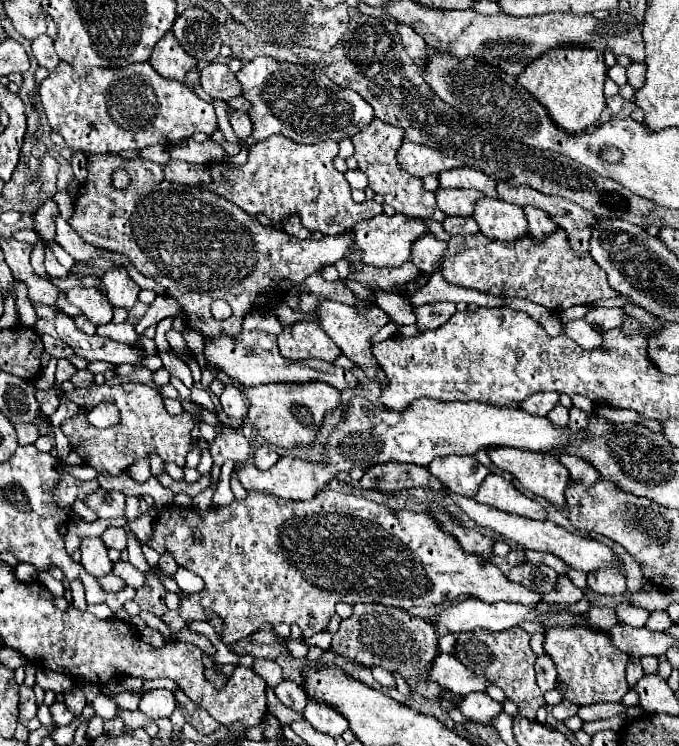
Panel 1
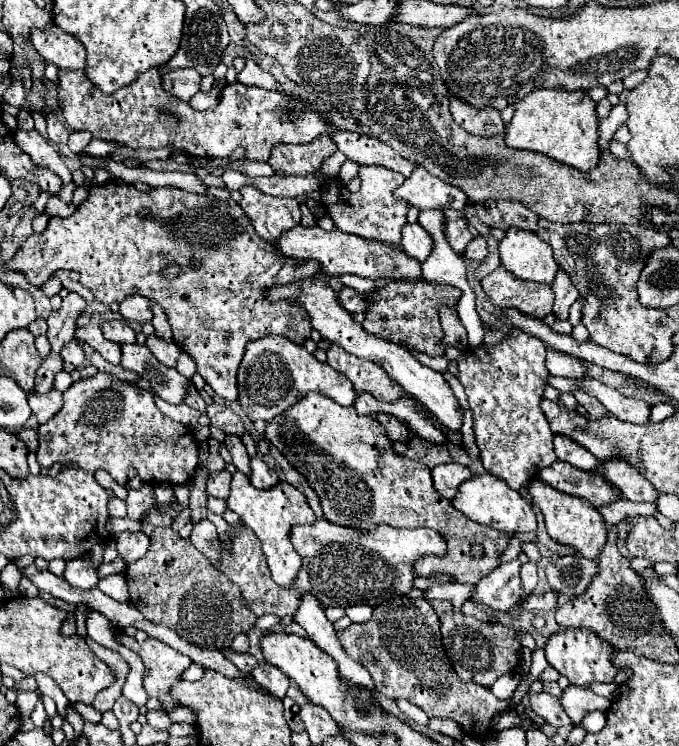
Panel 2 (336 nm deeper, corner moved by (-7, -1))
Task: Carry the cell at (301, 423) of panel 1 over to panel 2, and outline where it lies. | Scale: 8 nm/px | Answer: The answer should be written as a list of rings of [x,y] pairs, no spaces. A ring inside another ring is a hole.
[[[308,394],[304,400],[296,402],[288,412],[276,416],[272,422],[266,424],[264,432],[266,440],[278,448],[286,460],[306,476],[308,484],[320,498],[320,506],[324,518],[332,524],[356,528],[356,530],[374,530],[380,524],[388,524],[392,528],[432,528],[446,540],[446,554],[442,556],[422,556],[412,564],[412,572],[422,578],[430,578],[432,574],[448,574],[460,584],[478,584],[484,576],[488,576],[498,564],[500,556],[504,554],[510,534],[500,532],[494,528],[484,528],[472,520],[468,520],[462,512],[458,512],[450,500],[442,498],[430,476],[430,468],[424,462],[414,462],[404,456],[398,456],[392,448],[392,440],[386,434],[386,428],[376,422],[374,416],[362,416],[354,410],[354,406],[340,406],[334,400],[328,400],[320,394]],[[480,544],[484,548],[482,558],[474,558],[472,546]]]

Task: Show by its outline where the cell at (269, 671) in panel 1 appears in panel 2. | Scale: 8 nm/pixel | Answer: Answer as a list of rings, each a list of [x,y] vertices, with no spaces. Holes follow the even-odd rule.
[[[258,664],[252,672],[254,680],[276,698],[284,698],[288,690],[288,676],[272,664]]]

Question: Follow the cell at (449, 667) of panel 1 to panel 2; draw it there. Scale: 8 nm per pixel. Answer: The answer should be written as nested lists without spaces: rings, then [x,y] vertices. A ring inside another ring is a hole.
[[[536,694],[530,696],[530,708],[534,714],[538,714],[540,718],[544,718],[546,724],[560,728],[560,726],[572,726],[572,720],[568,720],[566,712],[560,708],[560,702],[554,696],[548,694]]]

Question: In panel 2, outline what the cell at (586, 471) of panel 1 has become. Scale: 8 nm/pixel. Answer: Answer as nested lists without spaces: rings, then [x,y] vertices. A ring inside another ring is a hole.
[[[558,460],[552,466],[540,468],[538,478],[558,492],[588,500],[592,506],[602,506],[616,500],[616,496],[612,496],[612,488],[600,476]]]

